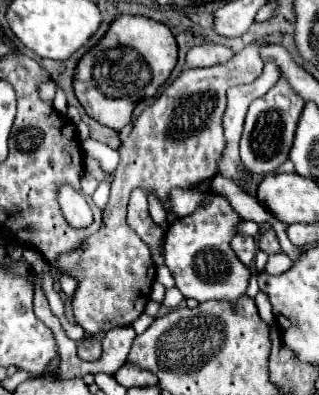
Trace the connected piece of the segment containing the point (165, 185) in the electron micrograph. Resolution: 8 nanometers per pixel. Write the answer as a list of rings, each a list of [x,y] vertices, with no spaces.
[[[252,43],[252,47],[244,47],[244,51],[236,53],[224,65],[182,71],[170,85],[166,85],[162,89],[162,93],[156,97],[156,101],[152,105],[148,105],[142,111],[142,115],[134,121],[132,133],[120,145],[120,165],[114,171],[110,199],[106,203],[106,209],[102,211],[102,227],[94,235],[84,239],[84,243],[80,243],[80,247],[76,247],[74,251],[62,253],[56,263],[56,267],[64,275],[74,277],[78,283],[78,287],[72,295],[74,321],[80,327],[84,327],[84,331],[88,335],[98,333],[98,331],[110,331],[114,327],[130,325],[144,311],[144,307],[150,299],[156,265],[152,263],[148,245],[142,243],[142,239],[126,223],[126,205],[128,205],[130,191],[134,187],[142,187],[146,193],[154,191],[160,197],[160,201],[166,205],[166,197],[172,187],[194,187],[200,181],[216,175],[216,159],[220,159],[220,151],[224,149],[220,115],[224,113],[224,107],[226,107],[226,89],[234,87],[234,85],[250,83],[256,79],[256,75],[262,75],[264,61],[258,55],[260,45],[262,43]]]

